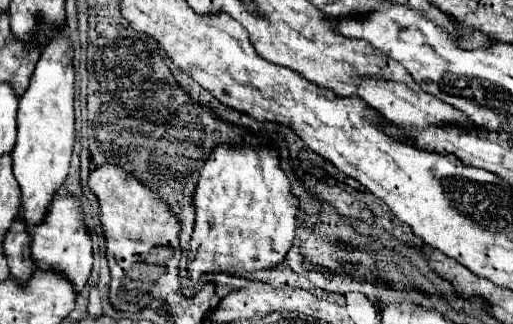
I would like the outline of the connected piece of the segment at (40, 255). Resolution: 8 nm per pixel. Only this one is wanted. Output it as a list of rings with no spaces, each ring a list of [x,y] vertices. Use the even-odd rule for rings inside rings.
[[[66,191],[54,197],[48,215],[40,225],[34,227],[32,261],[42,271],[54,271],[66,277],[70,285],[74,285],[74,293],[80,293],[82,287],[88,283],[92,271],[92,237],[84,227],[80,203],[74,197],[70,197]]]

